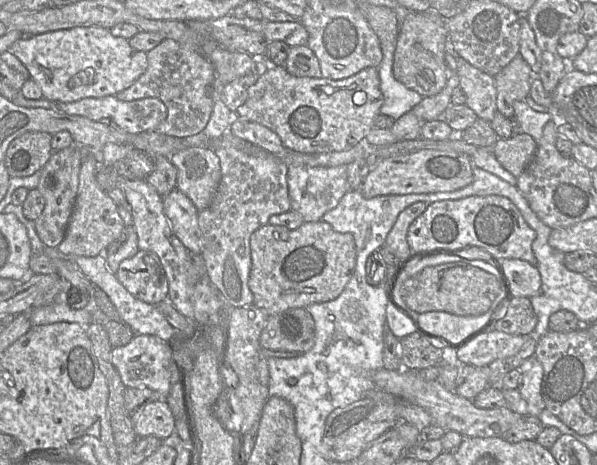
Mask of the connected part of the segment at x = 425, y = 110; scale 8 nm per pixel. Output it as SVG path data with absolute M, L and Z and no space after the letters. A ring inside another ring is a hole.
M450 72L445 87L436 95L423 97L422 101L411 110L423 122L443 118L446 109L451 105L451 96L459 87L456 72Z

